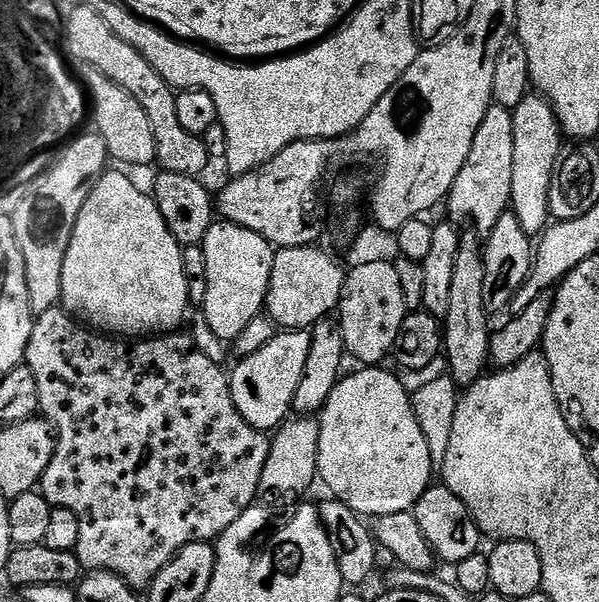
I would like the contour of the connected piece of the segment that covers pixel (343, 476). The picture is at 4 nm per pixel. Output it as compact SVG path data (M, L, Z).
M364 366L353 376L345 375L336 383L334 394L330 394L326 406L318 413L320 437L316 471L319 479L322 484L324 480L335 499L362 518L411 513L434 477L430 449L412 409L412 397L395 371L384 370L380 366Z

